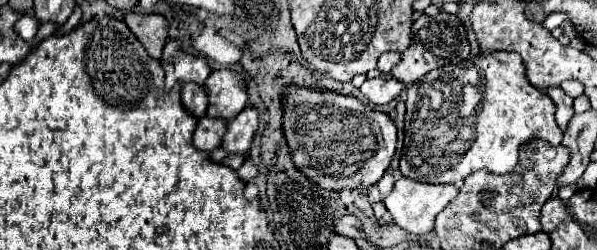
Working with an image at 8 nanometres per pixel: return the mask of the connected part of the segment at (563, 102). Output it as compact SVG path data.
M561 87L547 89L547 95L557 105L557 125L565 133L567 125L569 125L569 119L575 115L575 111L573 111L573 97L569 97Z

